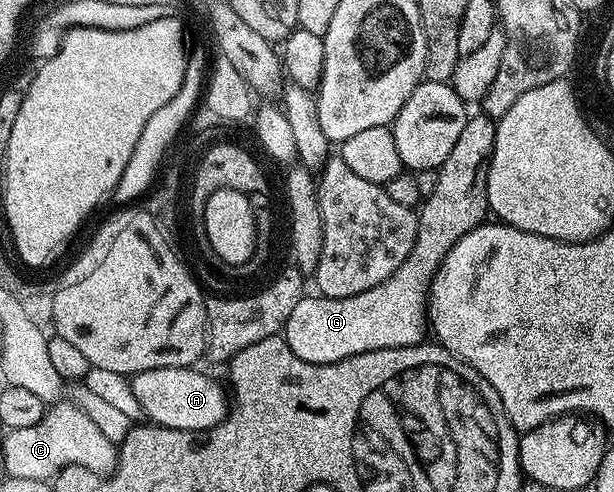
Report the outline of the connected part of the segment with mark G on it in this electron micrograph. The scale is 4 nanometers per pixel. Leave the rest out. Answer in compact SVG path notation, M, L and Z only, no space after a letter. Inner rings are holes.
M485 114L467 119L452 154L437 168L436 190L421 201L418 233L408 258L380 286L348 298L303 295L288 318L284 335L292 354L313 364L335 364L356 354L423 343L428 332L426 302L430 283L442 260L464 234L488 216L486 169L494 152L495 121Z

